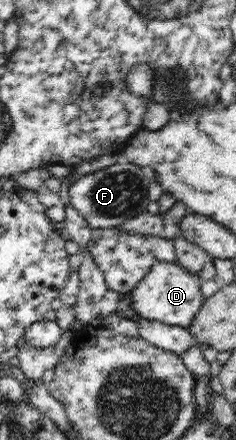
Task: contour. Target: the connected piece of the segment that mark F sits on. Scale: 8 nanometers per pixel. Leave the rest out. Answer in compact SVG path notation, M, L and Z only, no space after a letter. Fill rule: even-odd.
M121 160L95 173L79 176L69 187L70 203L86 218L92 230L121 226L130 218L148 213L152 171L146 165L134 165Z

